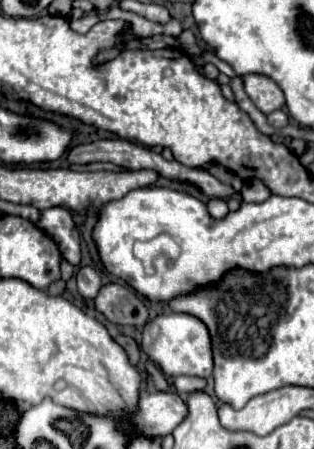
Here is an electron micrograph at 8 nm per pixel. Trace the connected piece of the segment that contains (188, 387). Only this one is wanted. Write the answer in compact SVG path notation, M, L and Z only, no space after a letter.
M175 377L173 387L175 387L175 391L179 395L187 395L187 393L193 393L193 391L201 391L205 387L205 379L199 379L199 377Z

